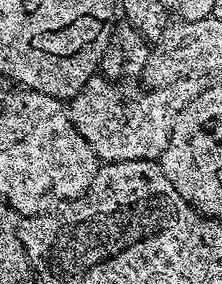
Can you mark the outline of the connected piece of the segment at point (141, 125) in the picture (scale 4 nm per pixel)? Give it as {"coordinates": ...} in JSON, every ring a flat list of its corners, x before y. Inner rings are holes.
{"coordinates":[[181,77,179,81,149,88,149,93,136,93,131,97,122,86,115,85,115,80,96,80,89,80,71,98,66,113,72,122,75,136,80,137,104,163,159,158,168,142,174,114,181,113,200,94,202,88,197,78]]}

